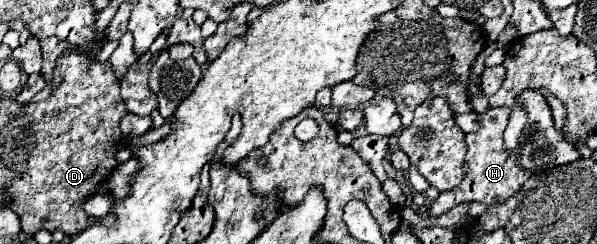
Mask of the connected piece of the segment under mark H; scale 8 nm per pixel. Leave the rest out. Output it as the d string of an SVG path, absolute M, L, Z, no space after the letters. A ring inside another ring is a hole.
M535 90L523 92L521 104L525 104L525 110L529 114L529 122L525 126L525 132L521 134L521 158L515 158L517 154L505 154L503 150L503 130L509 118L509 108L489 108L485 114L481 114L481 132L465 136L467 174L463 182L445 194L443 192L439 194L439 198L429 206L431 216L441 216L443 212L461 202L483 202L487 206L501 204L509 196L513 196L527 178L551 170L553 166L563 166L581 158L577 148L565 142L561 134L555 130L551 108L539 92Z

